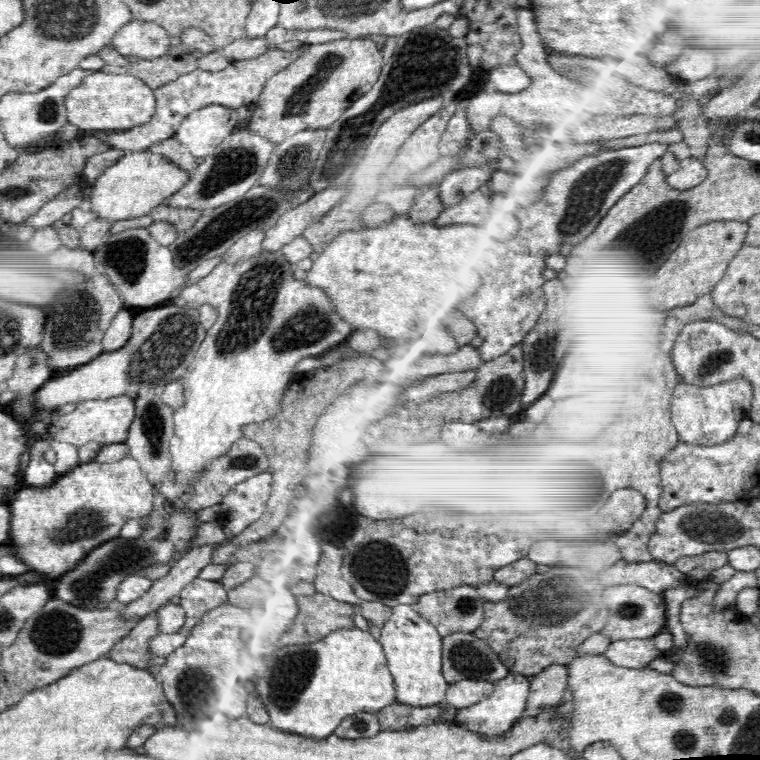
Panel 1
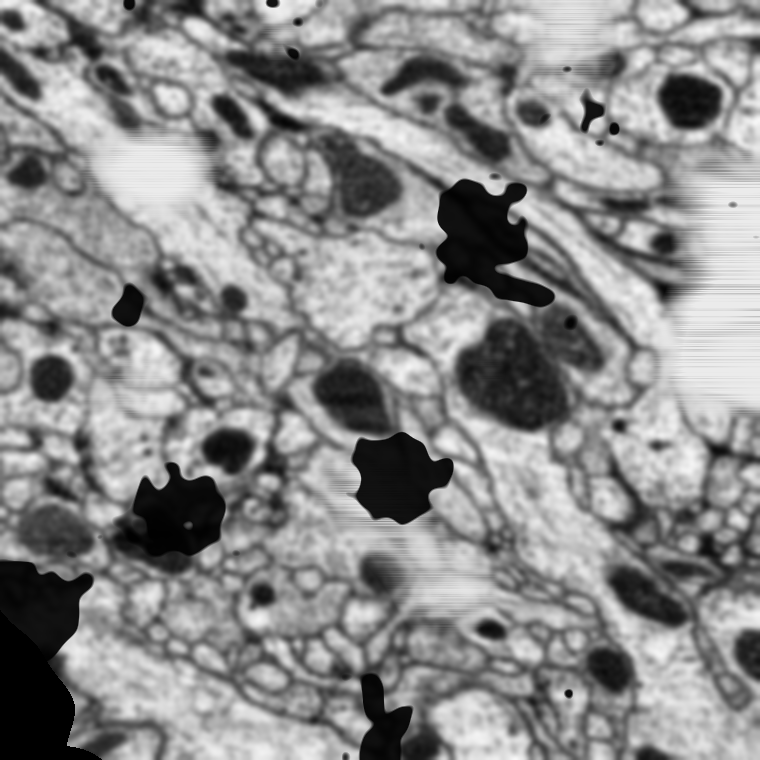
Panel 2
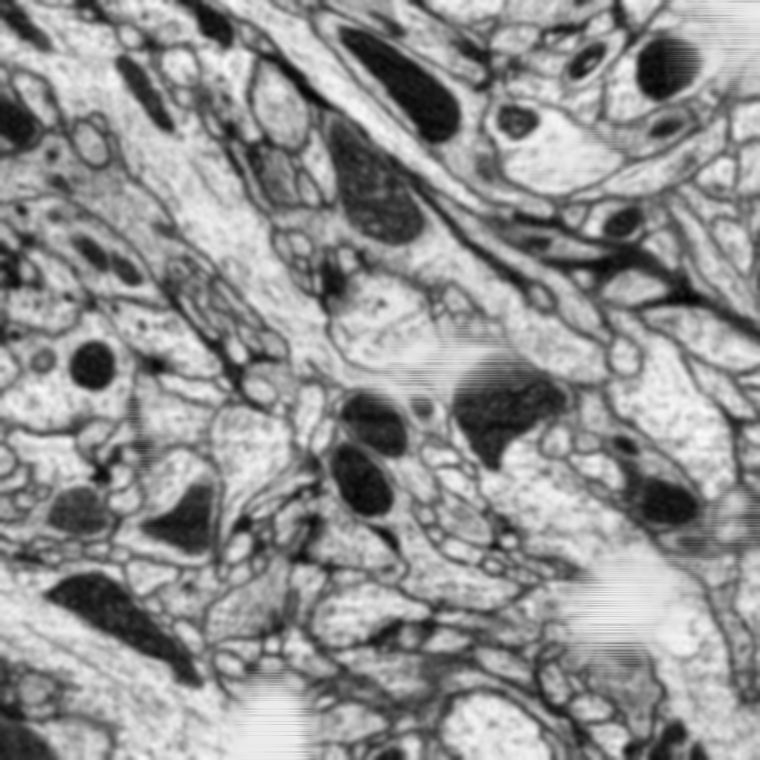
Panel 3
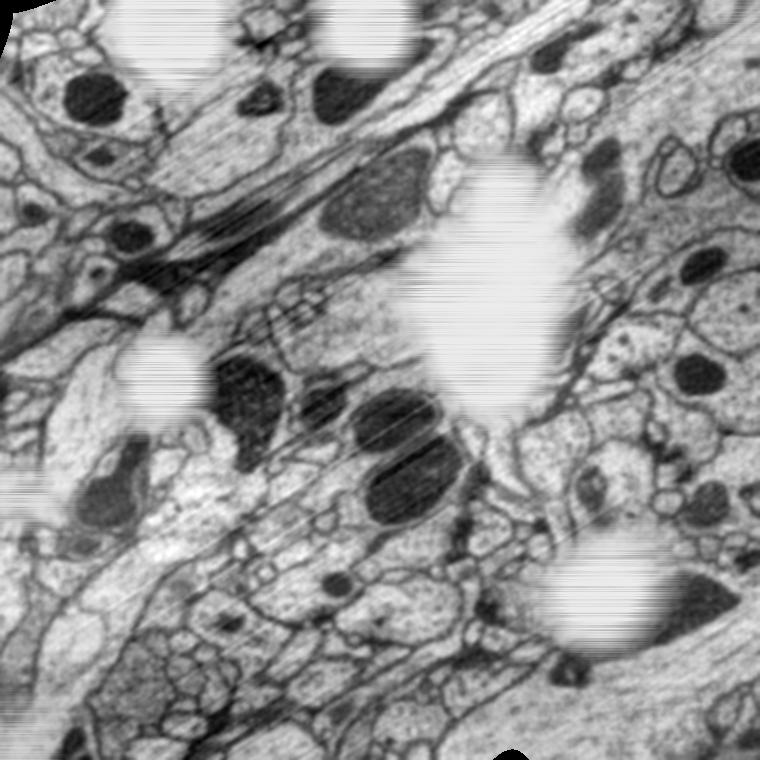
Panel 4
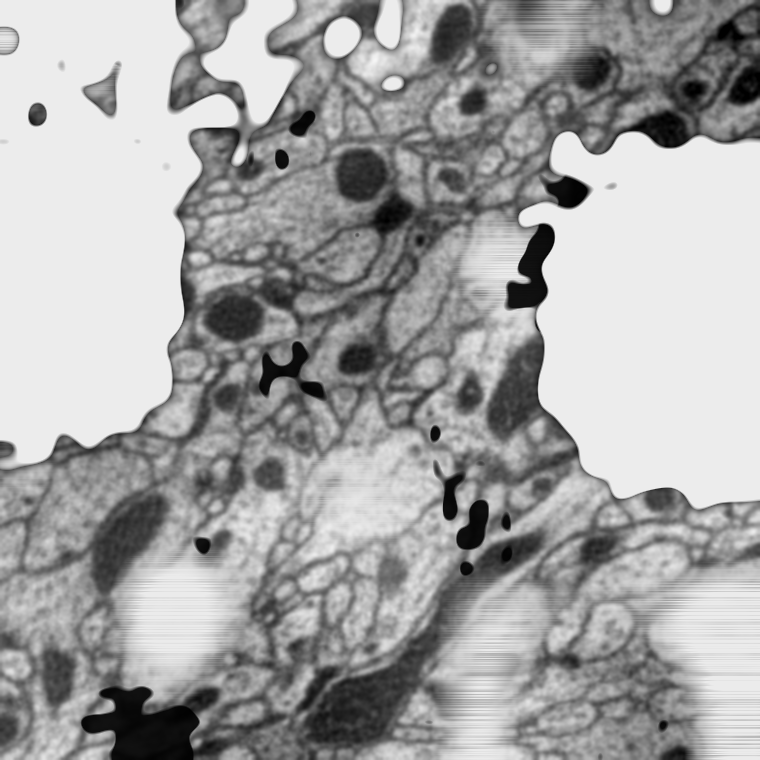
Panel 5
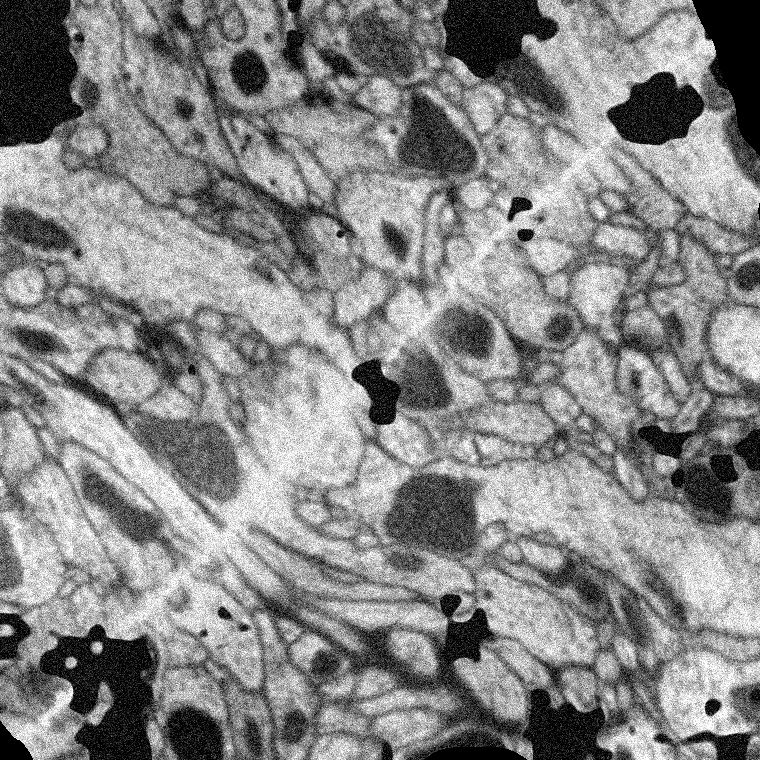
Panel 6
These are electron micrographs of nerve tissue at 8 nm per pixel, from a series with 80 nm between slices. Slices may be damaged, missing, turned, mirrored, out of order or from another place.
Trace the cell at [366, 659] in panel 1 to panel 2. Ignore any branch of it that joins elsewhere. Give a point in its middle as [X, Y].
[487, 736]

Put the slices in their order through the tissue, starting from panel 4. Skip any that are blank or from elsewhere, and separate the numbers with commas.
4, 3, 6, 2, 5, 1

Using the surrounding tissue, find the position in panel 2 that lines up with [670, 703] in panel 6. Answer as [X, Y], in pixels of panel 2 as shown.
[739, 582]

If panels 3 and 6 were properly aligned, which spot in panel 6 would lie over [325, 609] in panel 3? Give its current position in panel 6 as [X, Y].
[578, 267]

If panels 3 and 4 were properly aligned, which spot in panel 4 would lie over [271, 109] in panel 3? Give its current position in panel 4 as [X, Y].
[488, 139]

